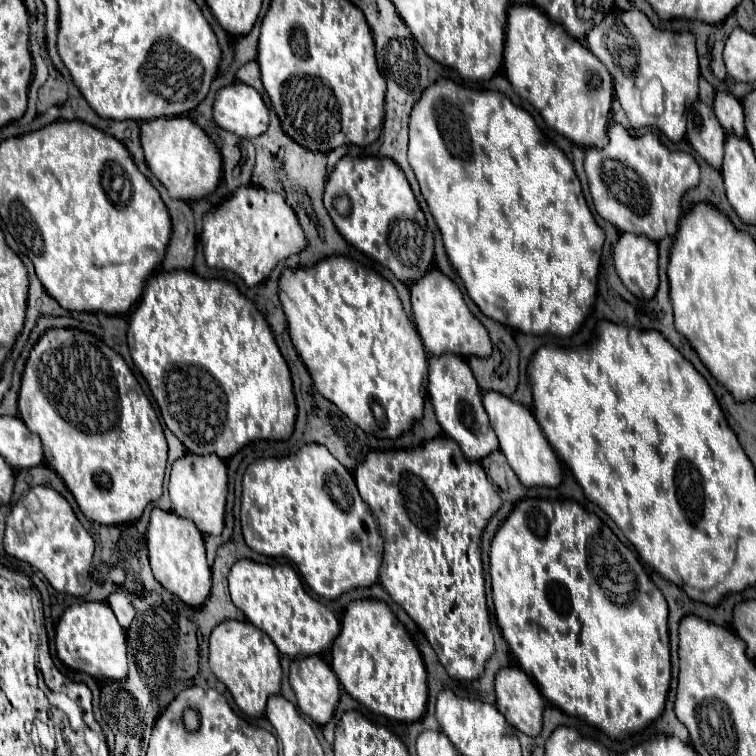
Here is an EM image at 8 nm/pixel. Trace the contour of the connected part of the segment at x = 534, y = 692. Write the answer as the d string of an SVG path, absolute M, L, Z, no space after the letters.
M504 667L498 671L496 707L518 731L532 737L540 733L544 699L520 667Z

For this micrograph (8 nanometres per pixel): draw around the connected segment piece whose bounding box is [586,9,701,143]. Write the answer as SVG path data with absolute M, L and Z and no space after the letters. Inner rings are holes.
M612 11L604 21L586 35L588 49L608 67L614 79L616 97L626 111L632 127L654 127L662 131L672 143L684 139L686 109L698 99L698 57L696 37L688 31L662 31L650 23L642 11ZM650 79L660 79L664 87L666 109L662 115L646 115L642 109L642 89Z

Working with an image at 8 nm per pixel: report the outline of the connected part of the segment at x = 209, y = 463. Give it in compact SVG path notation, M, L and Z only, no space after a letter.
M186 453L172 465L170 473L170 499L172 511L180 517L192 519L204 535L220 535L224 529L224 507L226 507L226 465L216 455Z

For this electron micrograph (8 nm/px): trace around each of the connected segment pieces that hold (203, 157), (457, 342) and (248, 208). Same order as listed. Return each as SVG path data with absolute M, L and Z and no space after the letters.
M164 117L142 123L142 149L150 171L174 199L196 201L210 195L218 181L222 159L212 139L190 117Z
M430 269L420 281L416 281L410 287L412 293L412 315L414 315L414 325L420 333L420 339L424 343L424 349L432 355L442 355L442 353L456 353L458 357L488 357L492 351L492 343L488 337L486 327L472 315L468 309L462 291L458 285L446 277L438 269Z
M254 185L240 187L230 199L208 211L202 221L200 239L206 263L210 267L234 271L248 287L262 283L282 259L306 247L302 227L288 203L278 193L270 193Z

